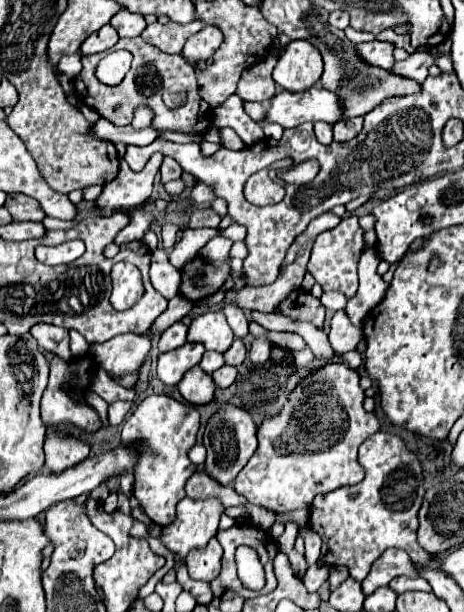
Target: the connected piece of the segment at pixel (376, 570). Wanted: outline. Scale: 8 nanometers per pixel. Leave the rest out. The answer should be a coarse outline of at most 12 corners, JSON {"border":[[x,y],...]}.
{"border":[[395,548],[375,560],[363,580],[369,596],[397,576],[415,578],[405,552]]}

